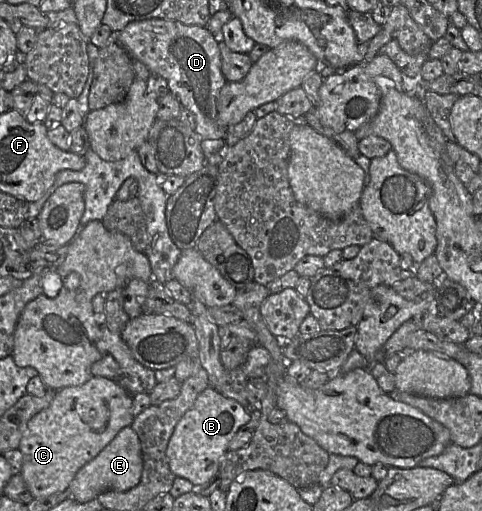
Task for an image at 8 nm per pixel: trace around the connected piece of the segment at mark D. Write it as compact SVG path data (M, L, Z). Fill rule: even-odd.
M147 19L130 22L122 31L114 32L116 40L131 56L142 62L151 73L159 74L166 79L171 92L195 116L194 131L204 139L224 139L226 130L218 125L217 99L220 90L225 86L225 79L221 70L221 57L215 36L206 27L186 25L169 19Z

